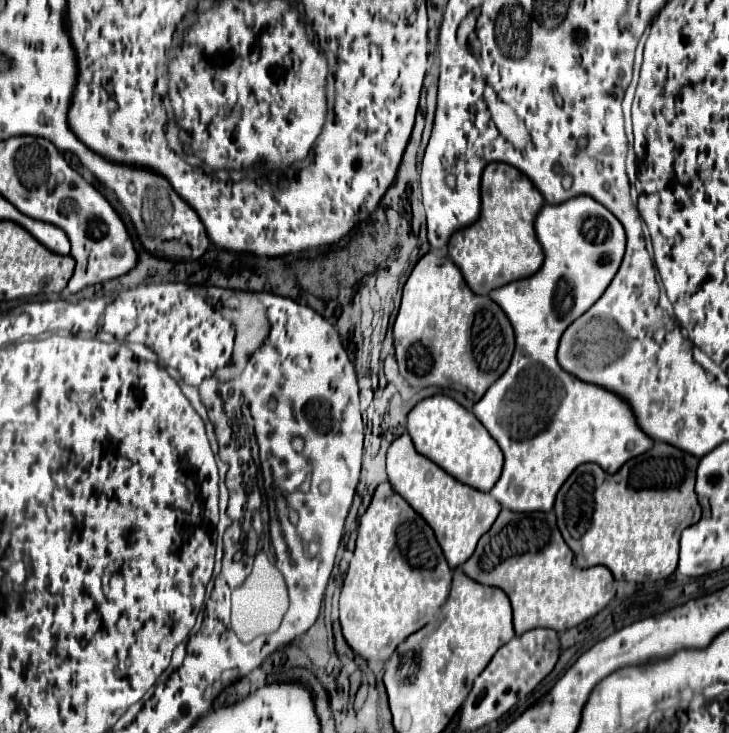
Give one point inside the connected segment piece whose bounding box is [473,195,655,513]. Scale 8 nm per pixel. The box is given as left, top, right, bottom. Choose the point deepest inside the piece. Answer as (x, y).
(547, 422)

